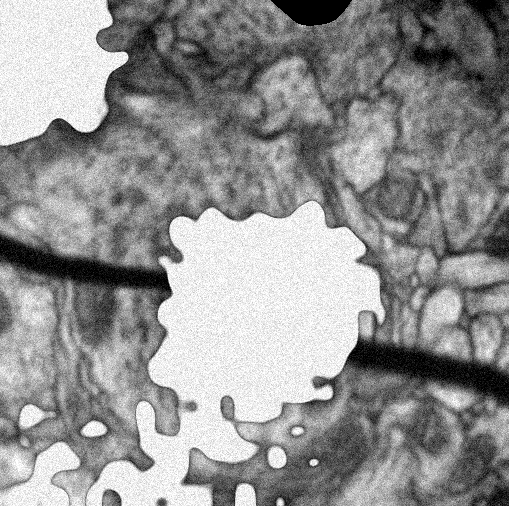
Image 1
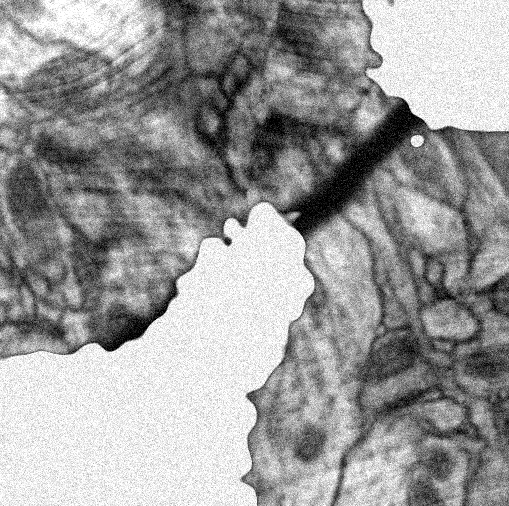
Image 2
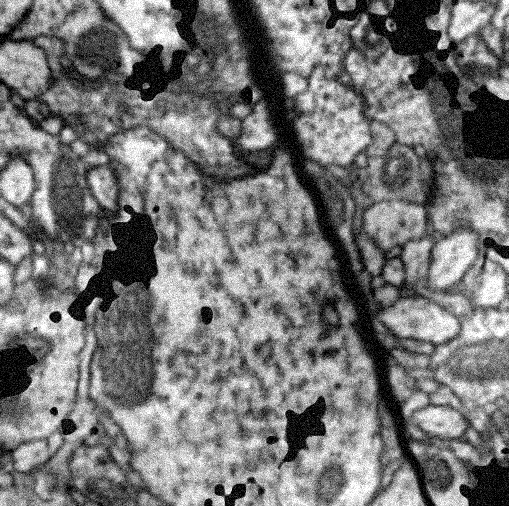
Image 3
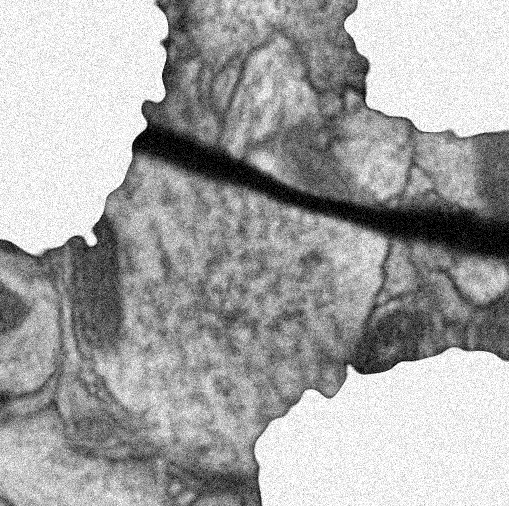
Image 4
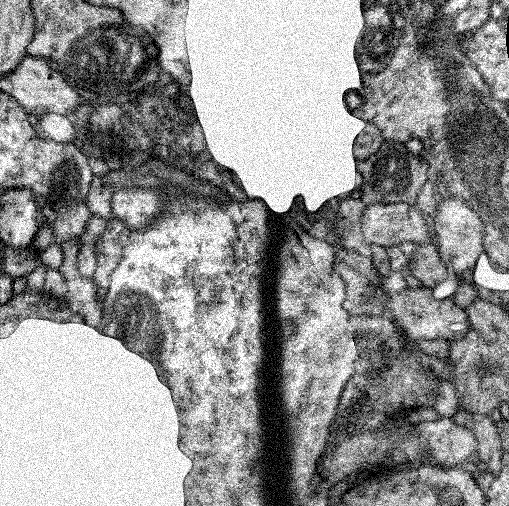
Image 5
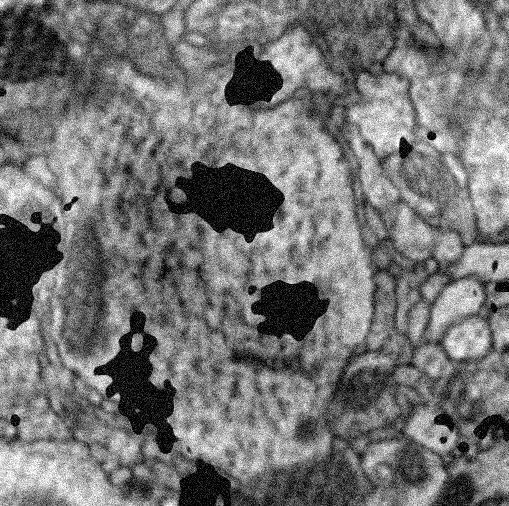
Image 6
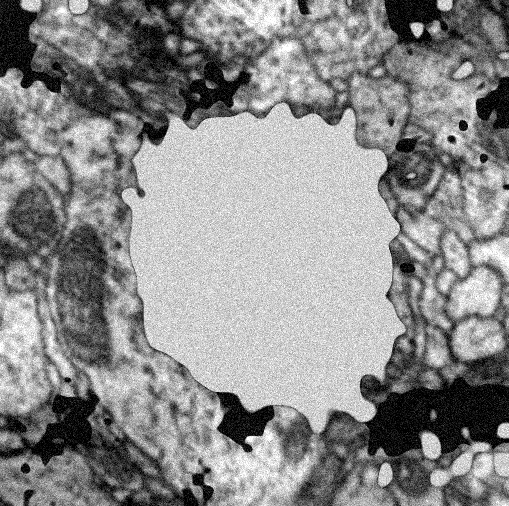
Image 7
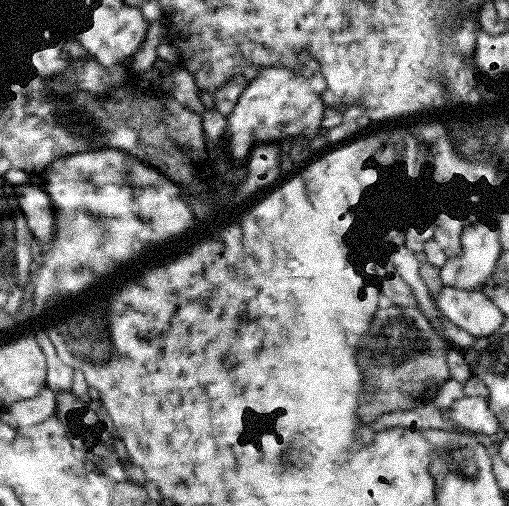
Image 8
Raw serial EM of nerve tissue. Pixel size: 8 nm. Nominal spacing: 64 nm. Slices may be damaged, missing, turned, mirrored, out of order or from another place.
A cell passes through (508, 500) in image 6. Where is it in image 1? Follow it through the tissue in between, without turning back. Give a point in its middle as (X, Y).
(508, 474)

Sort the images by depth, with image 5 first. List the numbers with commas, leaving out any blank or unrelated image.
5, 2, 3, 8, 4, 7, 1, 6

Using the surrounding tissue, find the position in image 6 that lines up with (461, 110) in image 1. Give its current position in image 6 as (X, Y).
(473, 102)

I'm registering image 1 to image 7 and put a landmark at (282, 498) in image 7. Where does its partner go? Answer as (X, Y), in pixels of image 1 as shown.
(298, 464)

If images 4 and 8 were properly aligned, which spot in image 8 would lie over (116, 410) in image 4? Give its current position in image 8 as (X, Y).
(114, 426)

